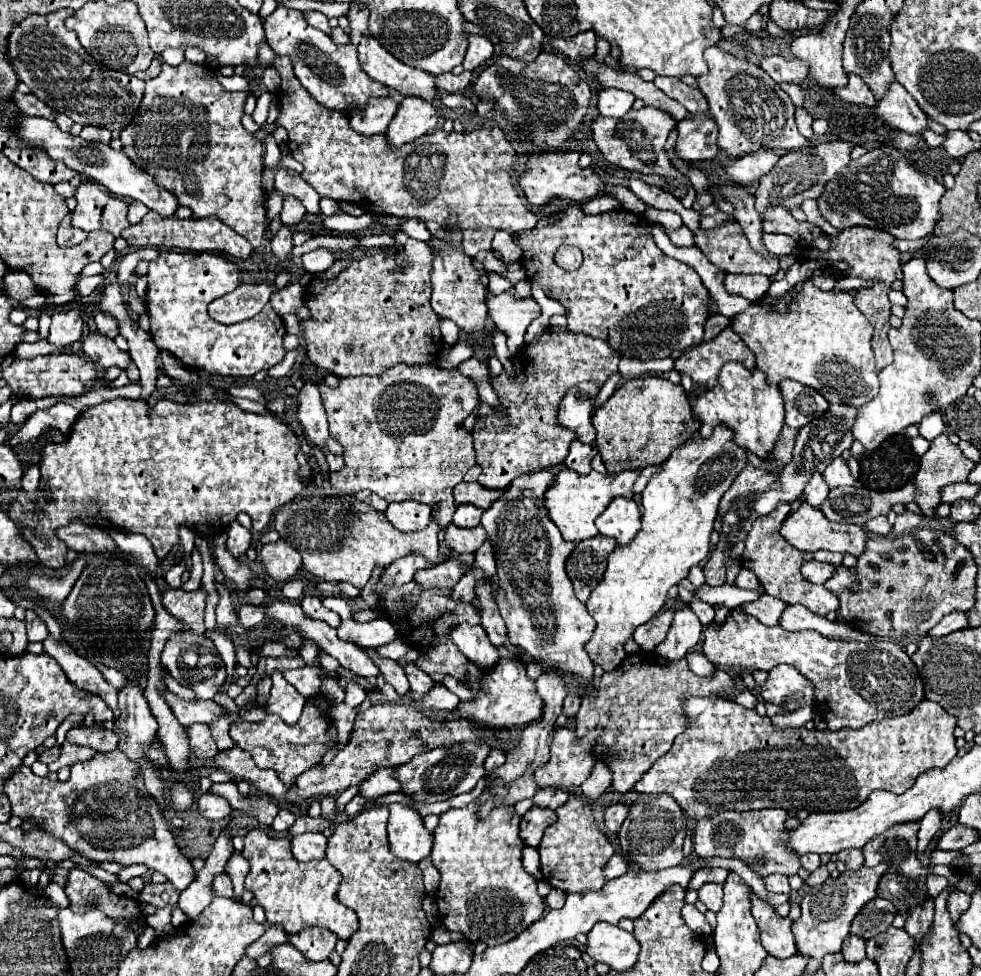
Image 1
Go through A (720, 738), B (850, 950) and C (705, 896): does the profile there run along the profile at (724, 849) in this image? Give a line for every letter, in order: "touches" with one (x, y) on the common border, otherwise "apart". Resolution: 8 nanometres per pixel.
A: touches (744, 810)
B: apart
C: apart

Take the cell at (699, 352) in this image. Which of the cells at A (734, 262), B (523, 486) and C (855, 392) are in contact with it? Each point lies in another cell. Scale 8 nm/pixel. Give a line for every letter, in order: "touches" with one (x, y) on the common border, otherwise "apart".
A: apart
B: apart
C: touches (745, 344)

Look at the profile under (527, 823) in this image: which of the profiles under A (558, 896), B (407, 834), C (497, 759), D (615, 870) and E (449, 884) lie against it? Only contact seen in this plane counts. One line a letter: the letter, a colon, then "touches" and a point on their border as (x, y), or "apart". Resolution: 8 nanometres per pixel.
A: apart
B: apart
C: apart
D: apart
E: touches (518, 832)

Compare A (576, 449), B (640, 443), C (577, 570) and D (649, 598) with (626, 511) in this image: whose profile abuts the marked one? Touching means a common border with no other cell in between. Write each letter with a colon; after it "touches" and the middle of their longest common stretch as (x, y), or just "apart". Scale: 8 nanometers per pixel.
A: apart
B: apart
C: touches (610, 537)
D: touches (638, 530)

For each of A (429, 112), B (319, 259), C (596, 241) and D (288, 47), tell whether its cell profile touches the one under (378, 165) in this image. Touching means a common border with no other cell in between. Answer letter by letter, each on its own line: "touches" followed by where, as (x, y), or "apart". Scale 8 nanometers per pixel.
A: touches (408, 141)
B: apart
C: touches (526, 228)
D: touches (306, 89)

